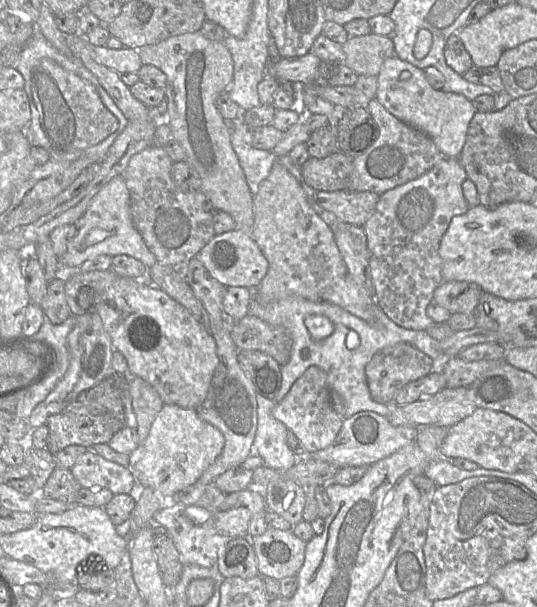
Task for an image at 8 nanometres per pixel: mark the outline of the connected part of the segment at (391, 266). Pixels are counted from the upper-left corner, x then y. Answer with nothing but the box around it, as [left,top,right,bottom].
[363,157,470,330]

